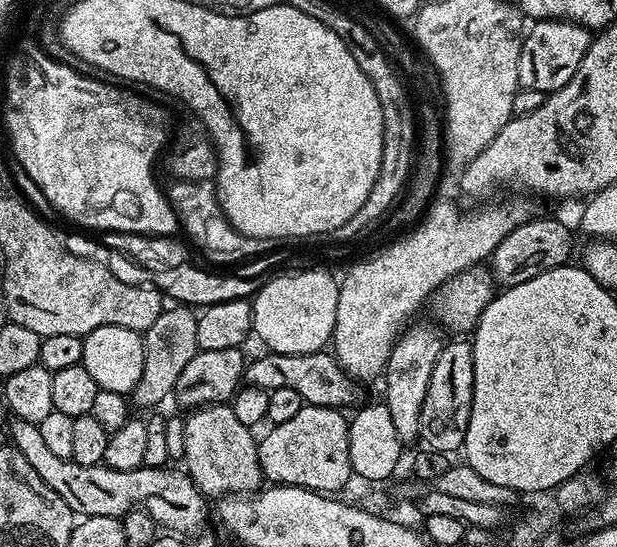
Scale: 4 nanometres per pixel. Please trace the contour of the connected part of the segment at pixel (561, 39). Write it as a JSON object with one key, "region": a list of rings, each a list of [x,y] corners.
{"region":[[[537,19],[528,26],[521,43],[519,55],[518,86],[522,89],[543,91],[547,95],[561,89],[579,71],[583,55],[587,55],[591,40],[590,30],[584,25],[574,25],[571,21],[550,21]]]}

